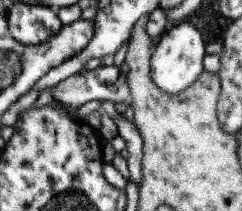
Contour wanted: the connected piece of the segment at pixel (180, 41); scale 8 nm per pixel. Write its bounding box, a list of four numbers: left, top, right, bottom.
[149,22,206,95]

